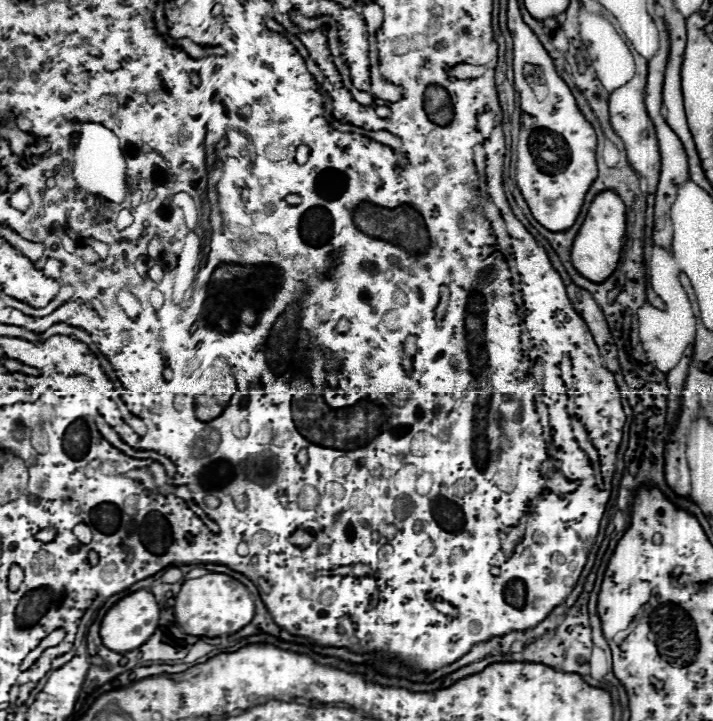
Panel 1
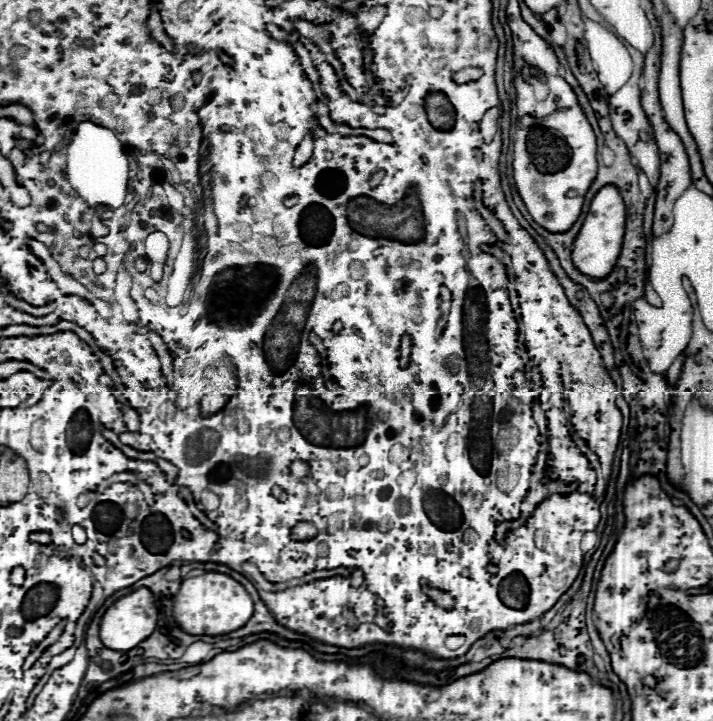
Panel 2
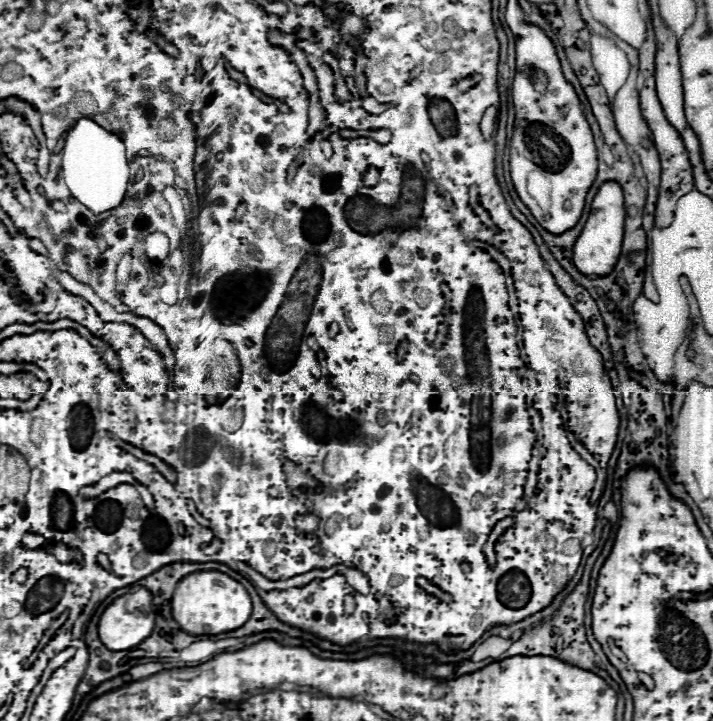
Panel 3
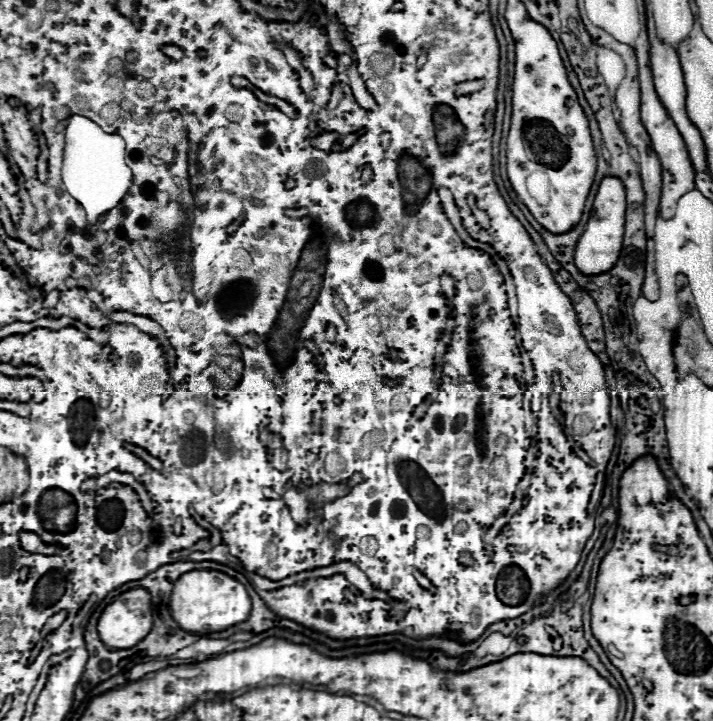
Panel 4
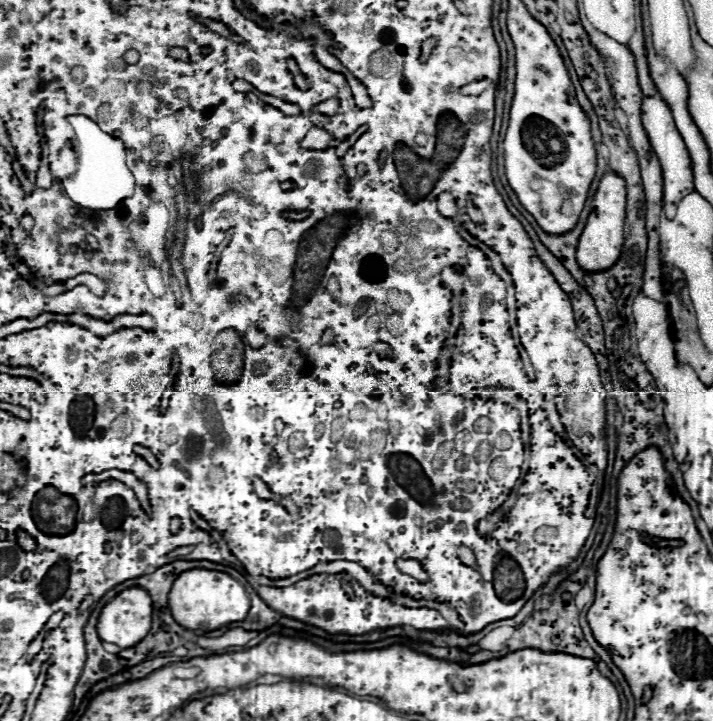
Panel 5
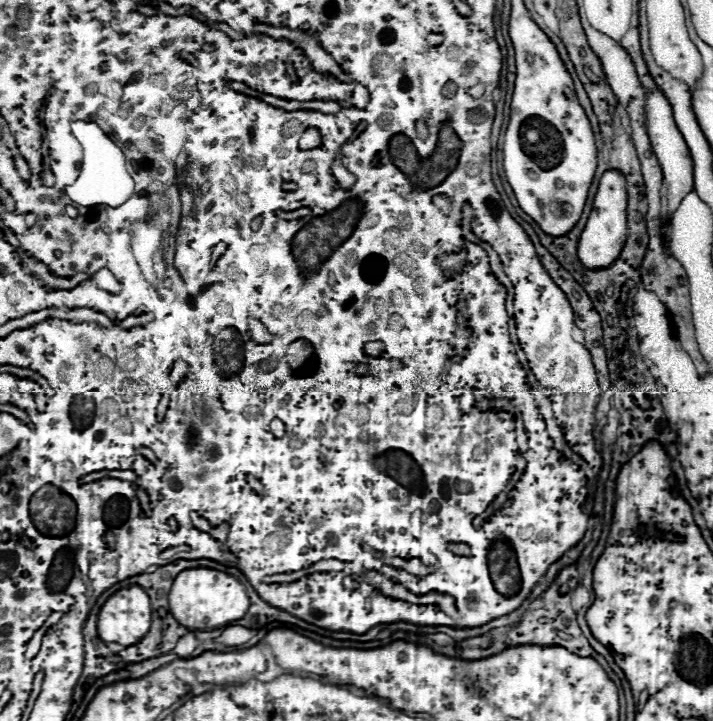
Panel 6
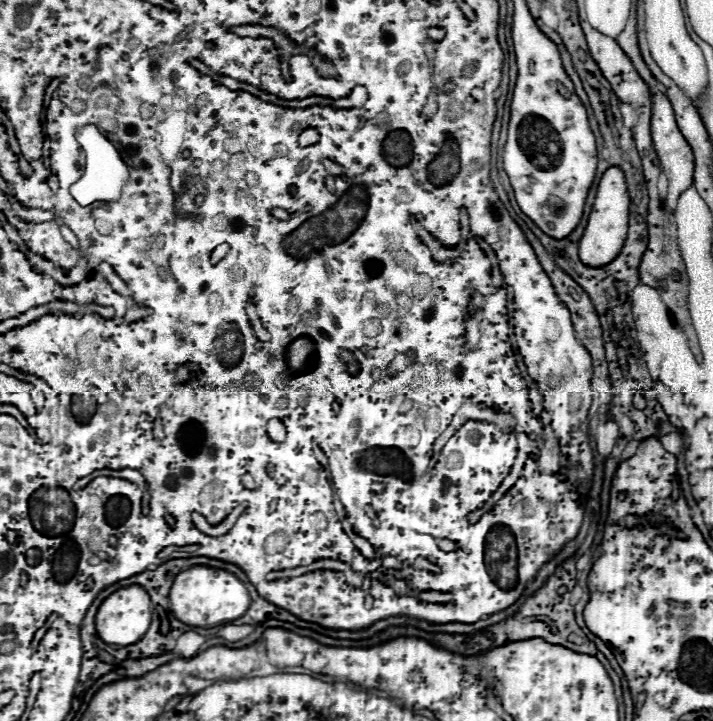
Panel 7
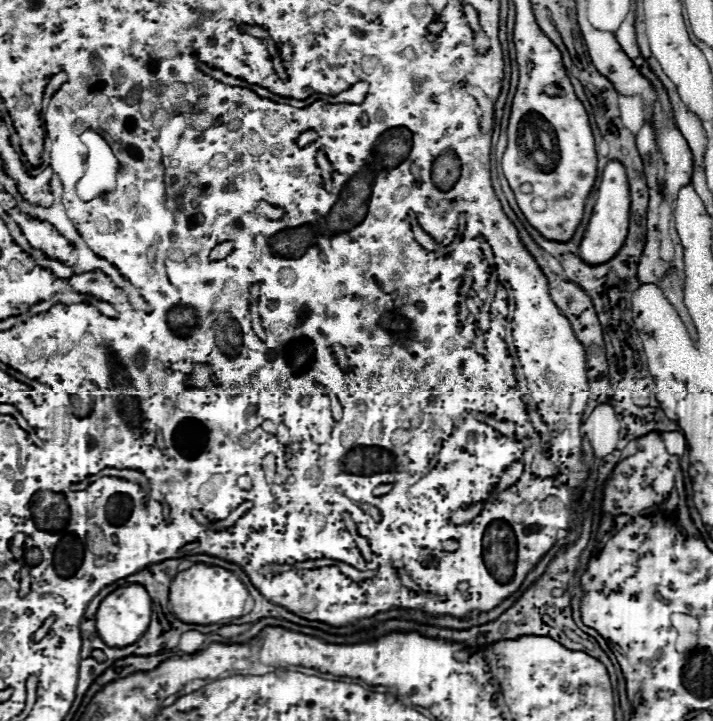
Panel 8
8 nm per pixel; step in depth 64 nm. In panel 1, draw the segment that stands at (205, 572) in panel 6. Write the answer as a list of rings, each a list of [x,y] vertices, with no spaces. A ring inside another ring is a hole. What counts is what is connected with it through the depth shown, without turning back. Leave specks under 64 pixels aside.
[[[206,574],[200,578],[186,580],[182,584],[180,594],[176,596],[174,616],[186,634],[216,638],[216,636],[224,636],[224,634],[234,634],[234,632],[242,630],[246,624],[250,624],[250,620],[254,616],[254,602],[250,598],[248,588],[242,582],[234,580],[232,576]]]

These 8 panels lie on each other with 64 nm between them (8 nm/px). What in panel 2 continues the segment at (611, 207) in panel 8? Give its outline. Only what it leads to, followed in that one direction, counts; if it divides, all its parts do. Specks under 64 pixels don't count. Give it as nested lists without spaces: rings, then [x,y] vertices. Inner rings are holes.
[[[604,186],[594,196],[594,200],[590,204],[590,212],[574,240],[572,262],[584,276],[600,280],[600,276],[608,276],[608,272],[612,272],[612,268],[616,266],[616,260],[620,256],[620,248],[622,248],[624,222],[626,222],[626,206],[622,202],[620,192],[614,186]]]

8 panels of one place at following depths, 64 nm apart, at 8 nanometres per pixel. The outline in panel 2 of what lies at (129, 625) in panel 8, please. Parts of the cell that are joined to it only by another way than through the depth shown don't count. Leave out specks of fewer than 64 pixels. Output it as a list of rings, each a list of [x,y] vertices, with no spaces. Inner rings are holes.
[[[140,588],[120,598],[106,610],[100,622],[100,638],[106,648],[126,652],[126,650],[136,648],[140,642],[144,642],[156,630],[156,622],[158,622],[158,608],[154,604],[154,596],[148,588]]]

